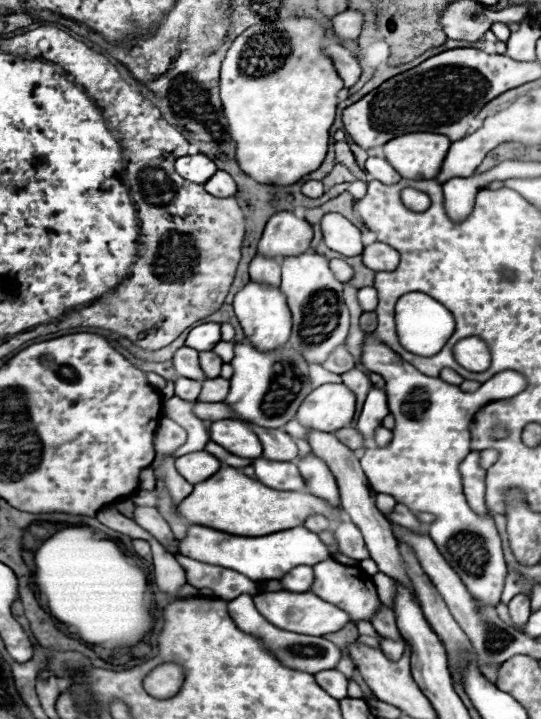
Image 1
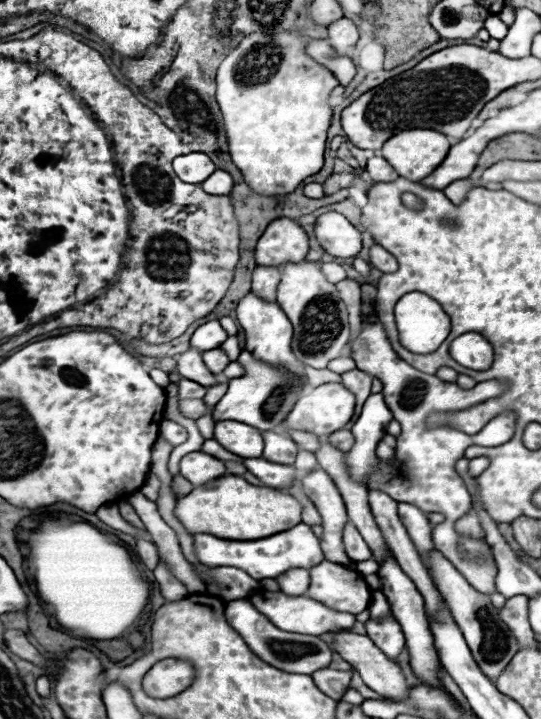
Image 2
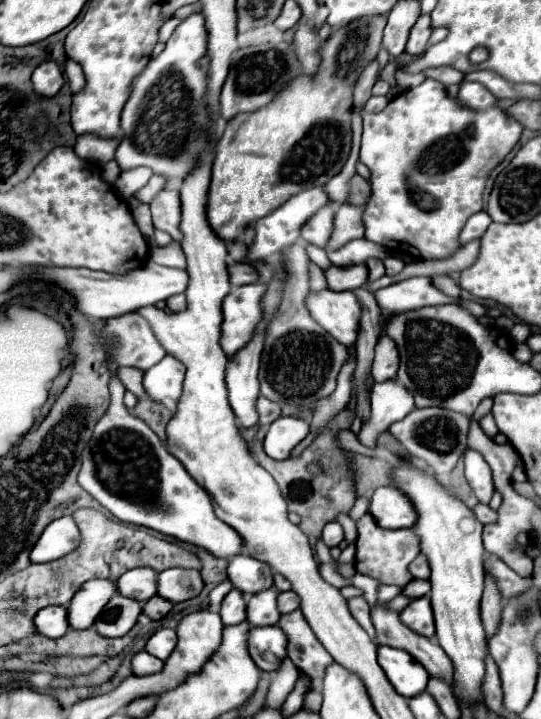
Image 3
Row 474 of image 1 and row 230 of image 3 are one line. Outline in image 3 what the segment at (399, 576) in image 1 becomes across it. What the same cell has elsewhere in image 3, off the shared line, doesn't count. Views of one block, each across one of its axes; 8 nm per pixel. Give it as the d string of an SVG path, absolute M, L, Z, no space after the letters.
M342 204L334 216L334 232L328 242L328 250L338 250L350 240L364 236L362 224L364 208L354 208L352 204Z

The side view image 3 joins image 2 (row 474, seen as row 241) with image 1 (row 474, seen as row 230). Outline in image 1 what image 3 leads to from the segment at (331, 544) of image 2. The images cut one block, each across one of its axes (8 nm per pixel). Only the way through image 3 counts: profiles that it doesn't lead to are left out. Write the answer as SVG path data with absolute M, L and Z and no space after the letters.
M310 454L302 460L298 460L298 468L300 468L302 478L306 480L304 492L310 492L312 496L322 496L328 504L334 504L334 508L340 506L336 480L334 480L332 472L328 470L328 466L320 458Z

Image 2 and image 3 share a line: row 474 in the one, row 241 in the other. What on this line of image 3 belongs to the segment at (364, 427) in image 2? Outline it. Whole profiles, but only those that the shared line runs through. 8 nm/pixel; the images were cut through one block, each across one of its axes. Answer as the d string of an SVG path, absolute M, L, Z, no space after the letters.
M358 238L354 242L348 242L340 250L328 252L328 258L334 266L352 266L352 264L364 264L369 258L386 258L389 254L387 248L374 244L374 242L362 242L364 238Z

